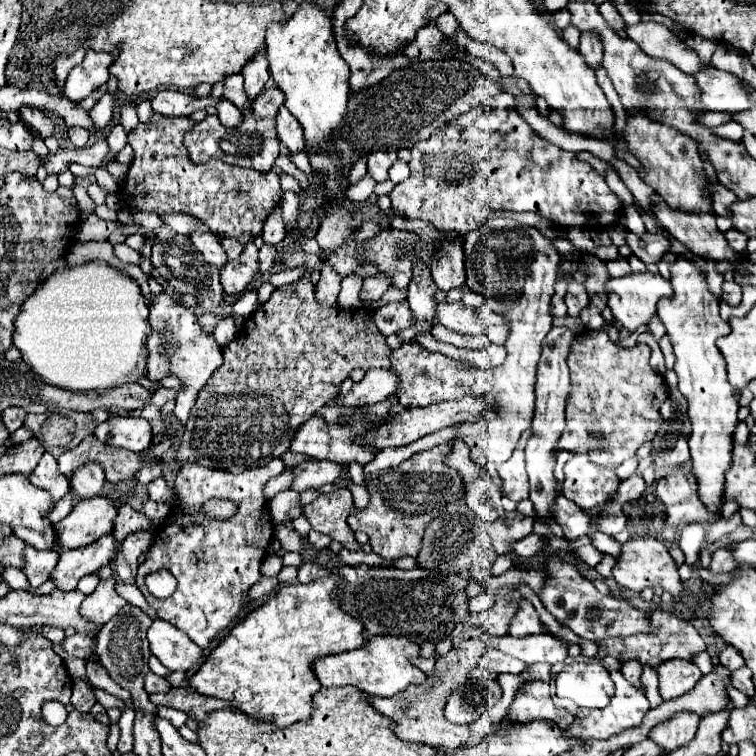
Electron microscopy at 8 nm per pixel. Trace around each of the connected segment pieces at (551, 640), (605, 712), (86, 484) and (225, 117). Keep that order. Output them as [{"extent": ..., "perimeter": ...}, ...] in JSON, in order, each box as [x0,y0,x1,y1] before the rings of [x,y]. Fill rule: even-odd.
[{"extent":[483,633,569,665],"perimeter":[[[547,633],[529,635],[525,639],[513,639],[511,635],[505,635],[505,637],[483,635],[483,641],[487,643],[487,647],[499,649],[515,659],[521,659],[527,665],[533,665],[539,661],[555,665],[559,661],[565,661],[569,655],[569,643]]]},{"extent":[565,670,651,741],"perimeter":[[[617,670],[611,671],[610,676],[615,683],[615,695],[613,695],[611,703],[603,709],[579,709],[579,713],[575,715],[575,723],[565,731],[565,735],[573,735],[573,737],[579,737],[585,741],[587,739],[607,739],[615,733],[621,733],[629,727],[635,727],[643,721],[645,713],[651,707],[645,693],[641,689],[637,689],[635,685],[631,685]]]},{"extent":[71,465,105,499],"perimeter":[[[85,465],[79,471],[75,471],[73,481],[71,481],[71,489],[81,497],[81,499],[89,499],[95,495],[101,495],[105,485],[105,475],[101,471],[99,465]]]},{"extent":[215,97,241,127],"perimeter":[[[221,97],[215,107],[217,107],[217,115],[225,127],[237,127],[241,123],[241,111],[229,99]]]}]

